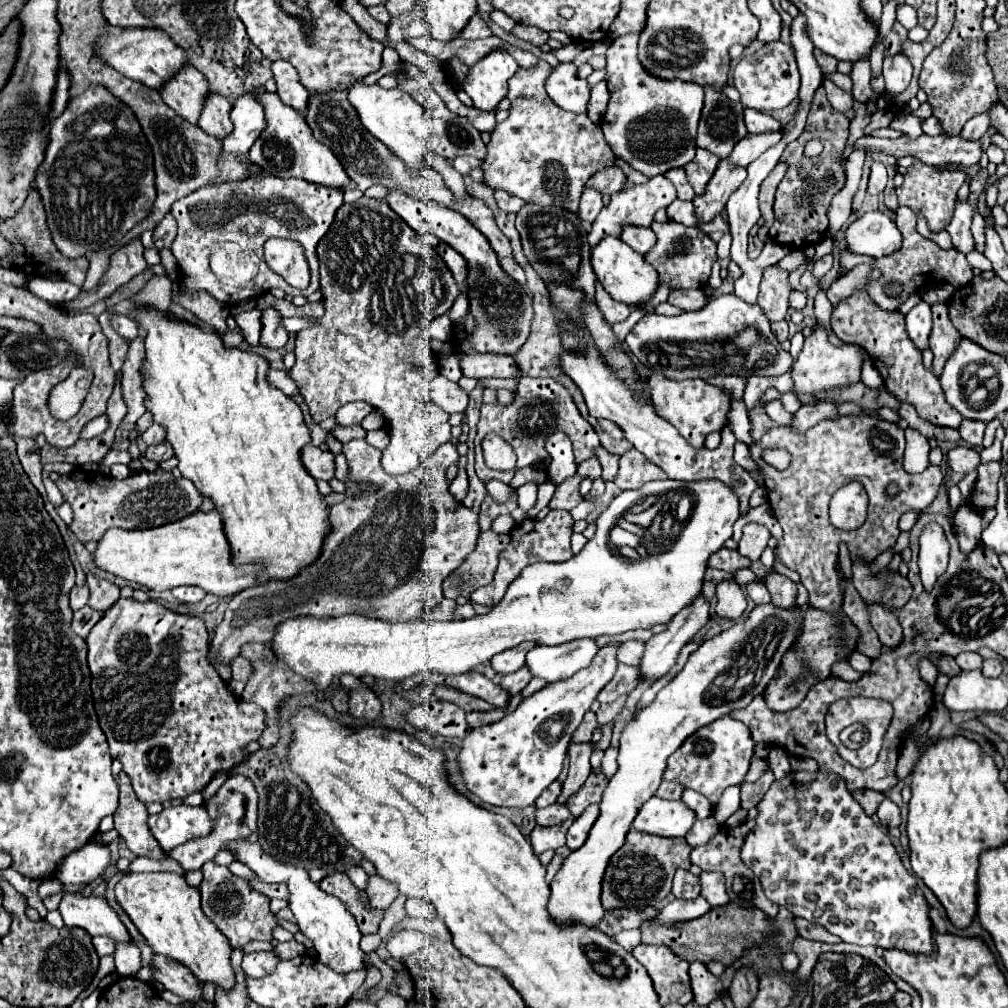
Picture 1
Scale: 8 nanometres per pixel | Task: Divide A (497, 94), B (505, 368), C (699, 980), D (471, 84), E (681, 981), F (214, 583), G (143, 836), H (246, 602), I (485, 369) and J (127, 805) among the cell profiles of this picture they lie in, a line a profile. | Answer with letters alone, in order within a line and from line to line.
A D
B I
C
E
F
G J
H

